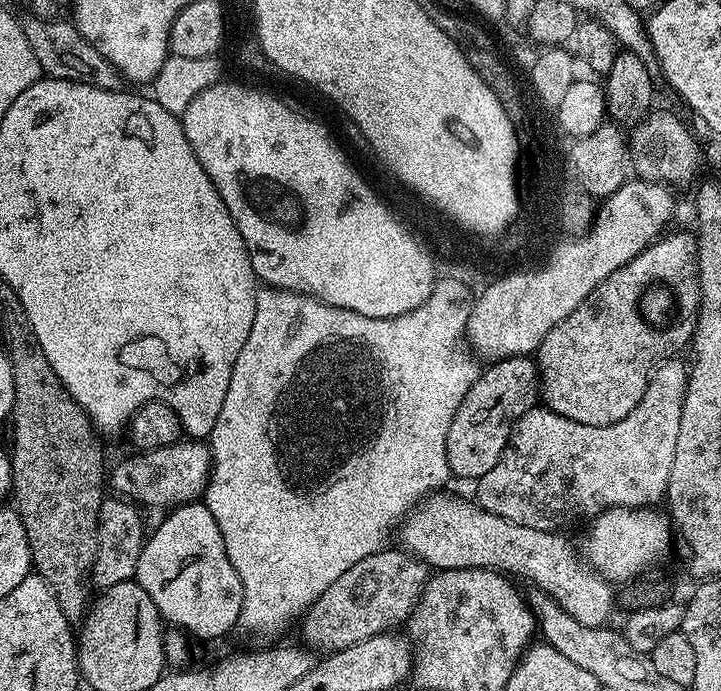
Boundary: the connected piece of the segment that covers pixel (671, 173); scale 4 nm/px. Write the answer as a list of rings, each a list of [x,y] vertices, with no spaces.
[[[653,110],[648,113],[646,119],[635,127],[636,134],[630,138],[630,164],[635,175],[643,180],[655,180],[657,184],[688,184],[696,176],[700,168],[700,144],[696,136],[675,116],[672,112],[659,112]]]

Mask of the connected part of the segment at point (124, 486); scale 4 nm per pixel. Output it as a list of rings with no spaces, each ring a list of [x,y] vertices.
[[[181,438],[177,444],[162,446],[151,450],[141,451],[140,456],[128,456],[116,469],[111,469],[110,484],[117,488],[119,495],[131,498],[133,501],[144,504],[165,504],[165,509],[171,510],[181,504],[190,504],[203,497],[208,478],[212,475],[212,450],[203,439]]]

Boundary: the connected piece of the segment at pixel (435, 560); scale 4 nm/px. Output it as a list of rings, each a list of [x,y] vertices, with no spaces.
[[[437,490],[425,496],[399,525],[398,536],[400,532],[401,540],[399,543],[403,551],[411,552],[416,559],[423,560],[432,570],[490,568],[511,574],[513,577],[522,576],[534,583],[532,585],[539,591],[550,594],[560,608],[566,610],[570,618],[578,618],[582,626],[603,628],[609,623],[608,615],[612,612],[612,604],[614,608],[613,585],[588,563],[577,545],[575,548],[560,532],[530,530],[530,526],[518,526],[518,522],[510,522],[498,514],[490,514],[485,508],[480,507],[479,503],[469,500],[463,500],[460,496],[451,496],[448,490]]]

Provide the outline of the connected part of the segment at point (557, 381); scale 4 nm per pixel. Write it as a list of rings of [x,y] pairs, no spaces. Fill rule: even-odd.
[[[672,232],[661,235],[652,241],[652,245],[645,252],[638,253],[626,266],[619,268],[610,278],[606,278],[596,287],[592,295],[585,298],[578,307],[555,328],[550,337],[552,344],[552,377],[548,380],[547,407],[553,412],[562,414],[574,422],[582,422],[586,426],[605,427],[607,424],[616,424],[619,420],[627,420],[634,409],[645,399],[649,388],[651,370],[657,367],[671,352],[679,348],[689,347],[690,341],[696,334],[696,319],[700,316],[700,281],[698,279],[698,240],[695,235],[688,232]]]

